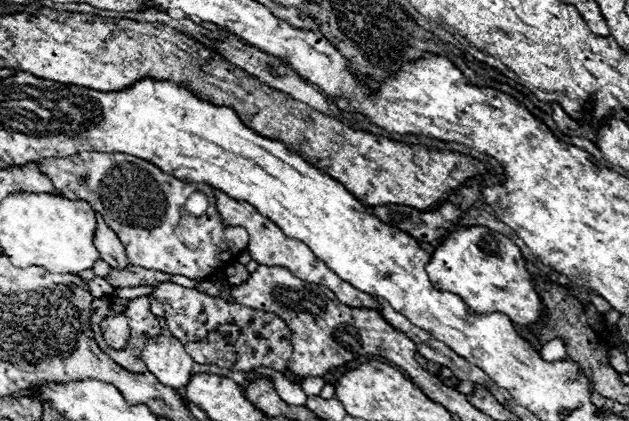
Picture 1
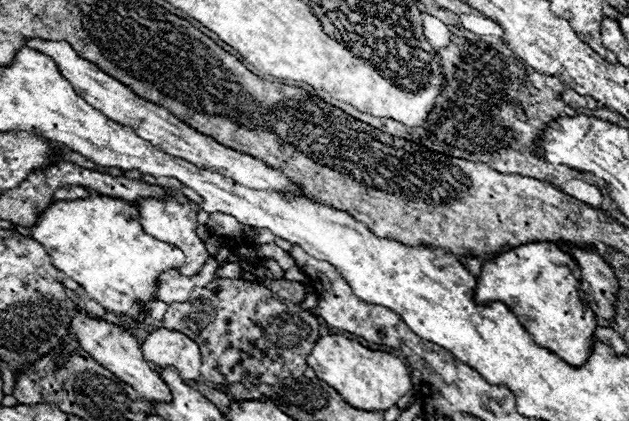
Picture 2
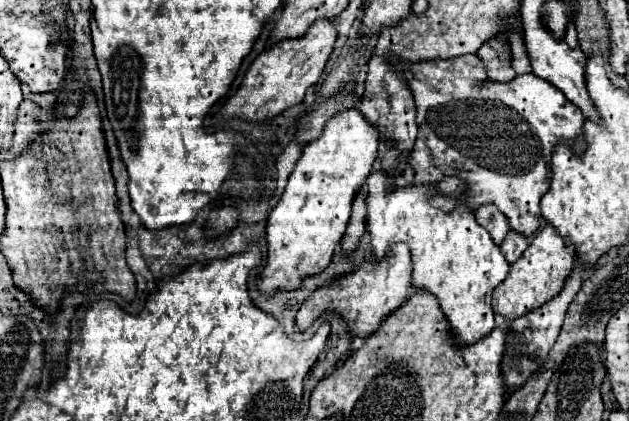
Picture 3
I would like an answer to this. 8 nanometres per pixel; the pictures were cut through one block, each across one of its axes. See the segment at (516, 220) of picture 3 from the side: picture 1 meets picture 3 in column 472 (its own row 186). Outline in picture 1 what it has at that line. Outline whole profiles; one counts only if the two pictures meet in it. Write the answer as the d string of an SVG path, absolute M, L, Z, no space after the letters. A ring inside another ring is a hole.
M74 154L72 158L44 158L44 162L38 162L38 168L64 198L86 200L104 216L106 224L118 234L132 266L206 280L230 266L240 250L248 248L248 232L244 228L226 228L220 222L210 186L180 182L142 158L132 158L130 154ZM84 174L88 174L86 182L82 182ZM198 190L208 196L210 206L206 214L196 218L186 212L184 202Z

